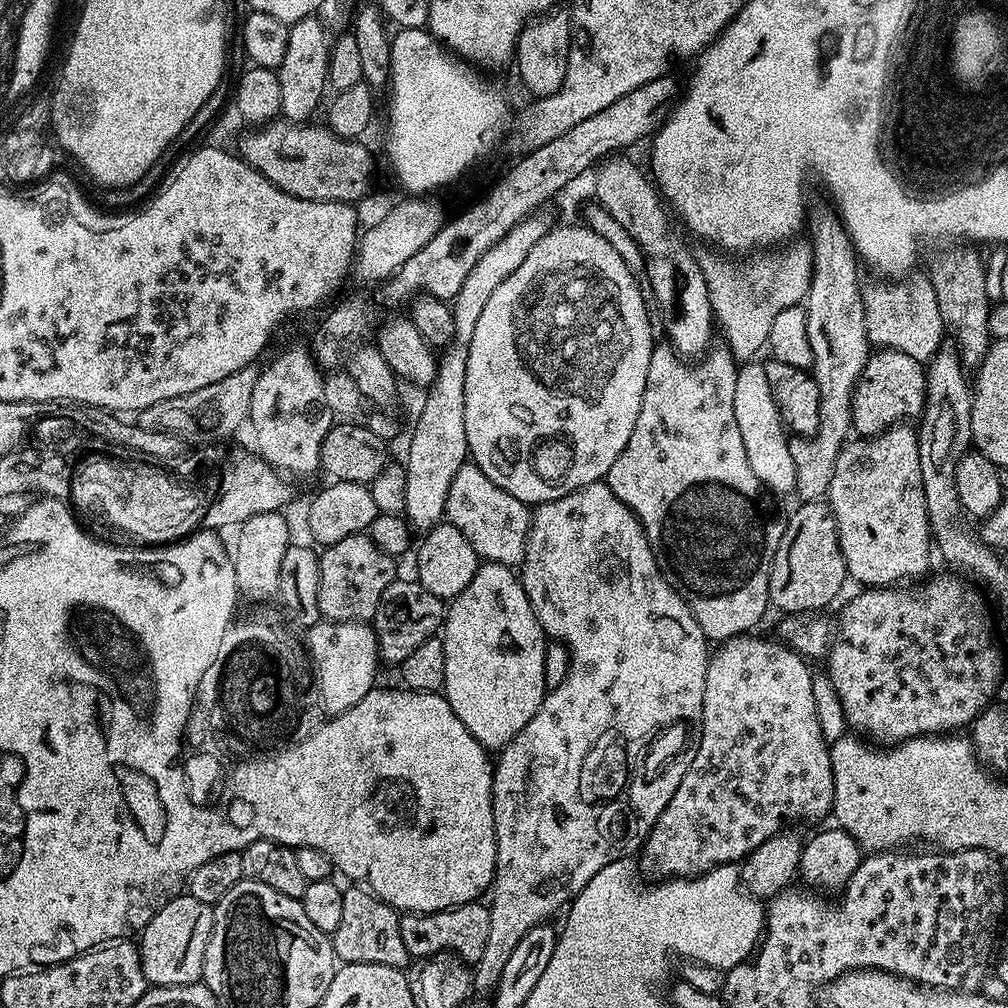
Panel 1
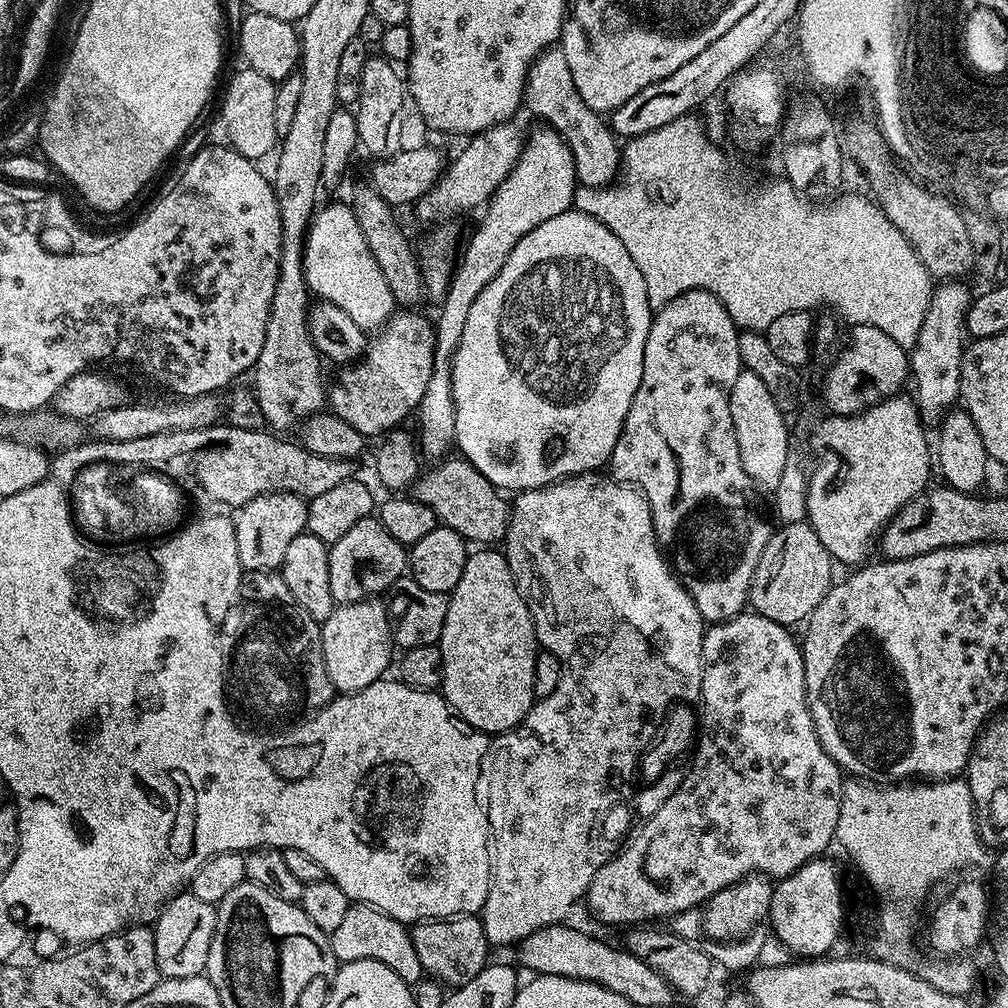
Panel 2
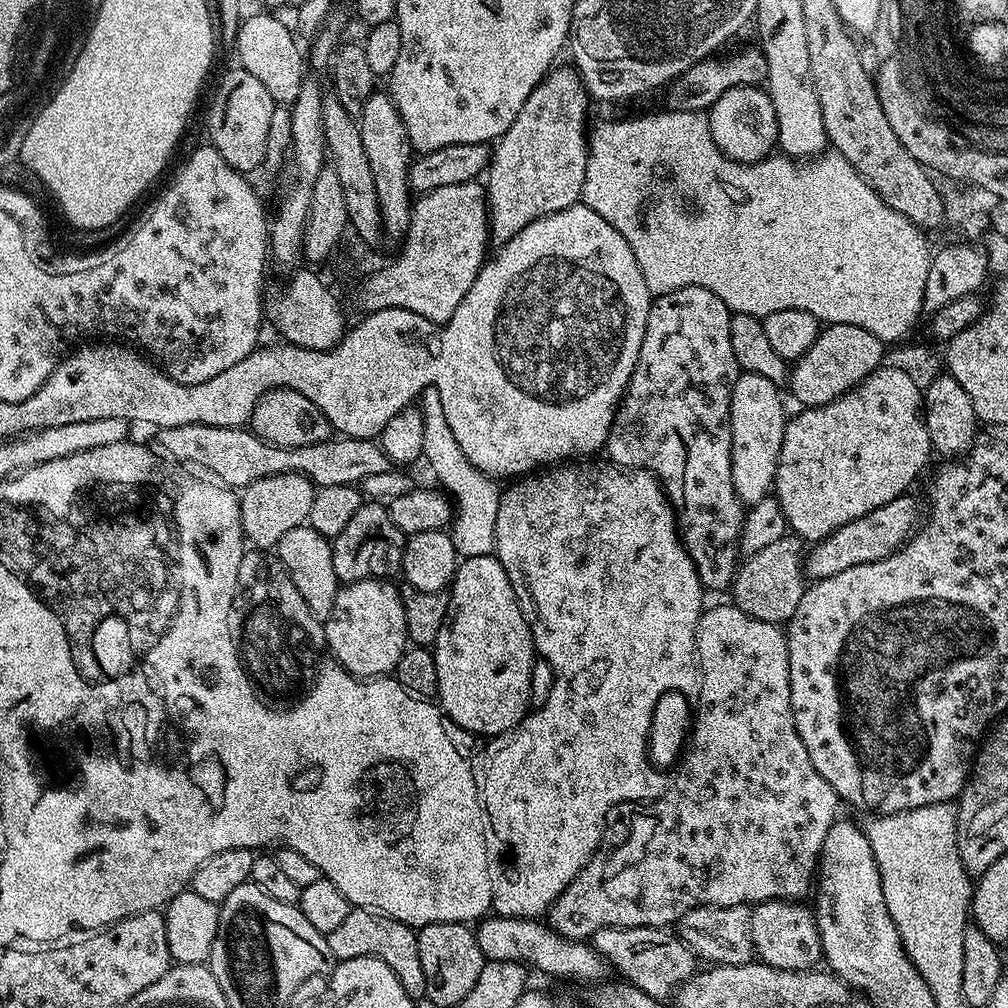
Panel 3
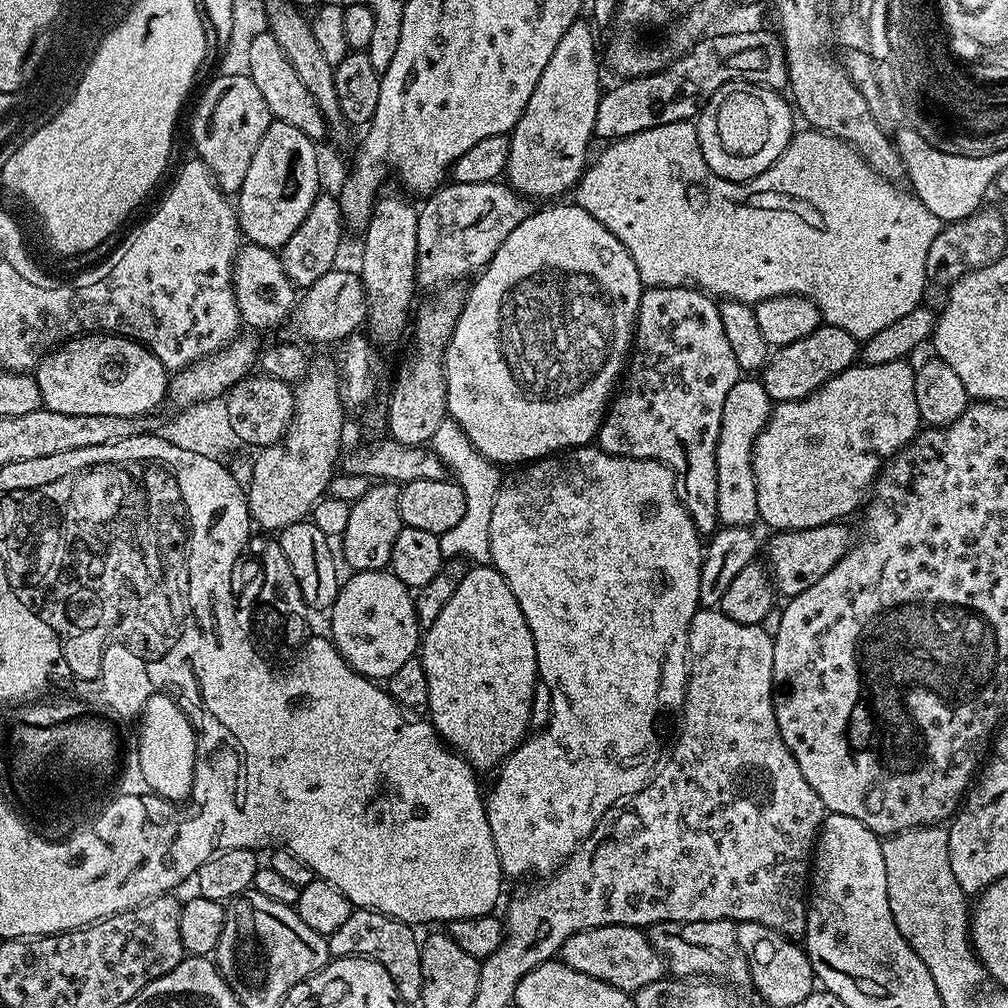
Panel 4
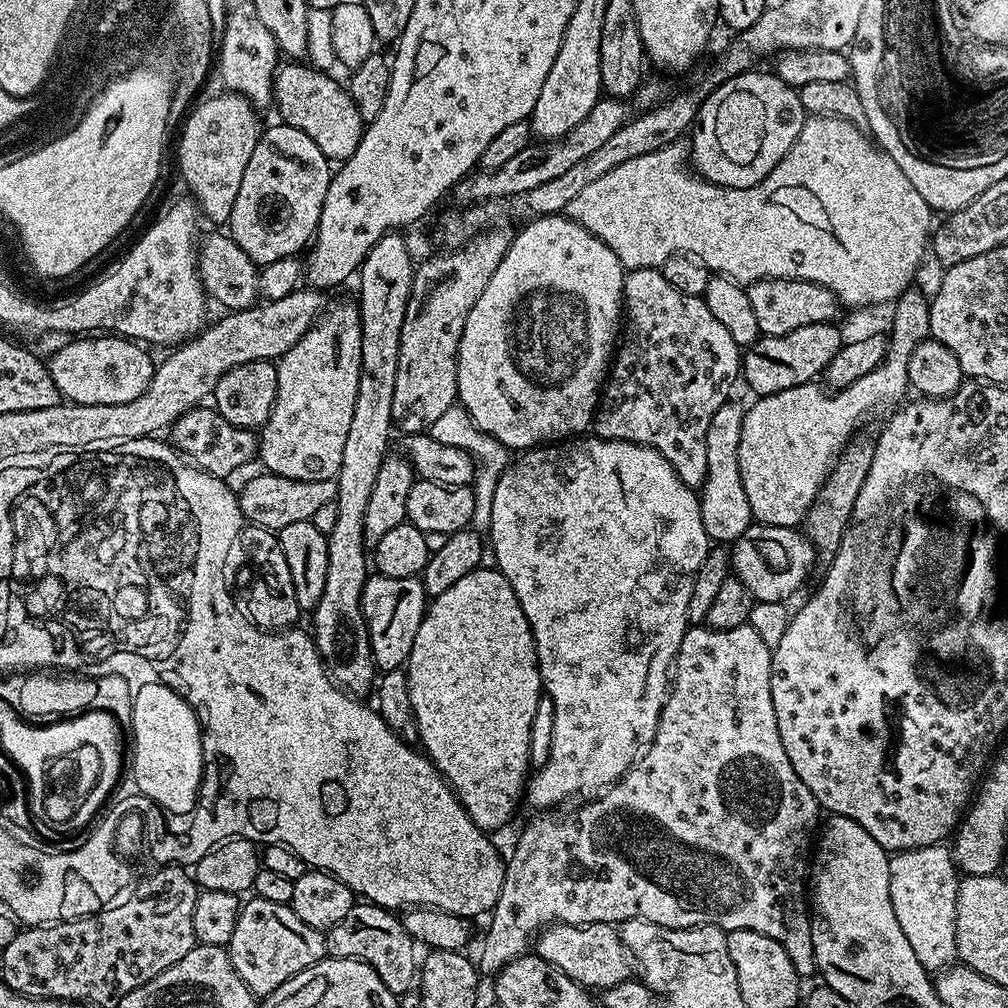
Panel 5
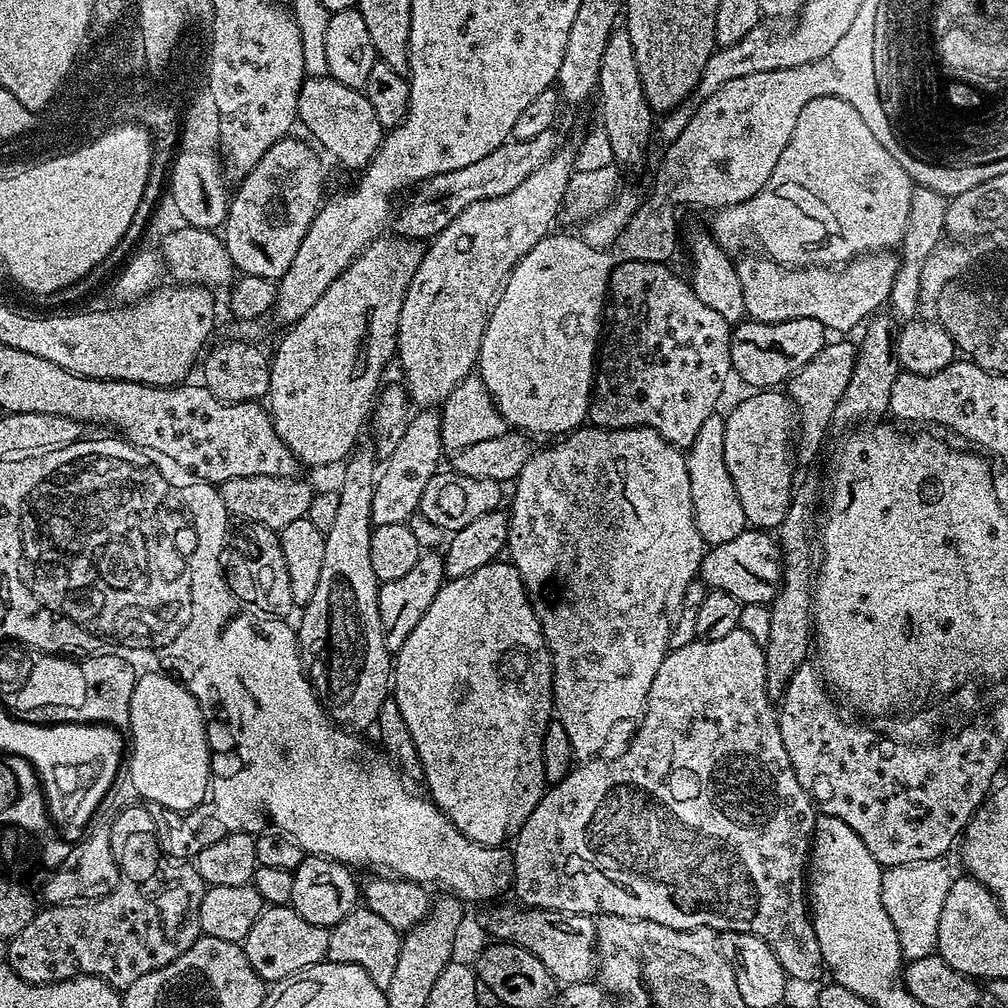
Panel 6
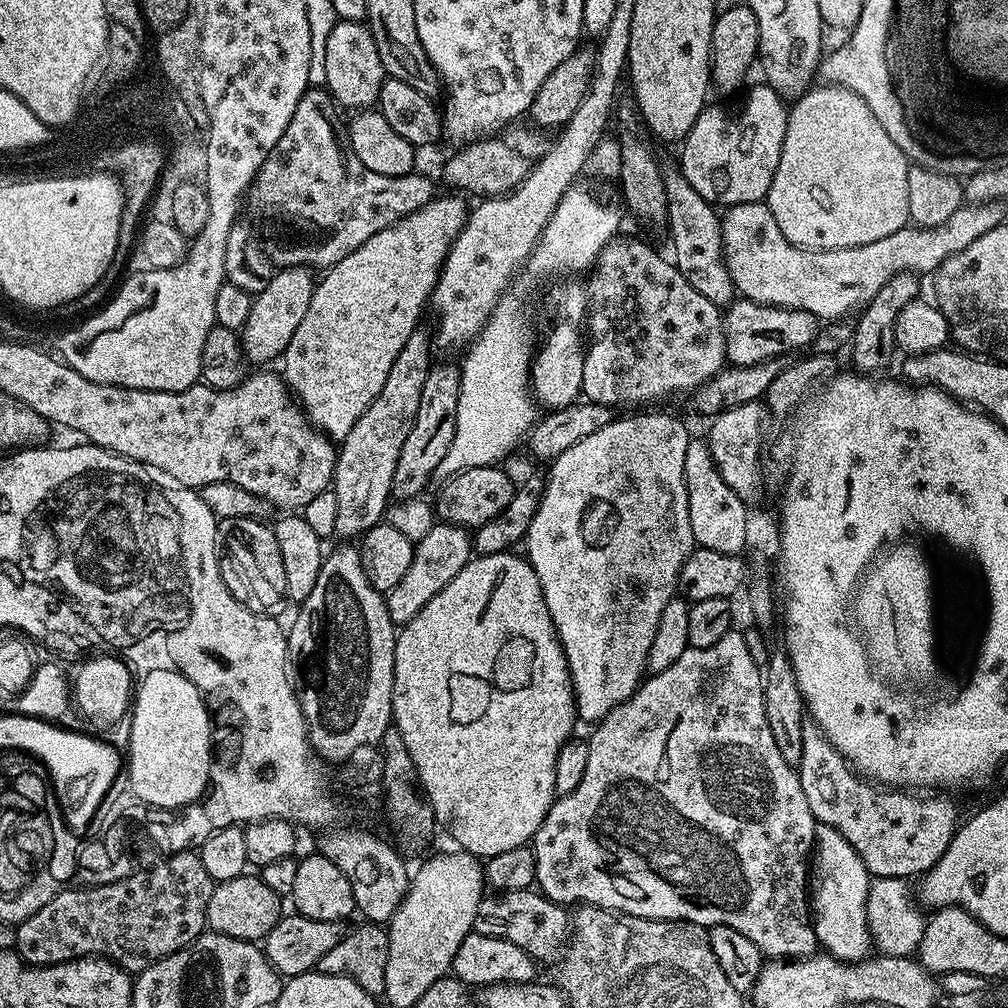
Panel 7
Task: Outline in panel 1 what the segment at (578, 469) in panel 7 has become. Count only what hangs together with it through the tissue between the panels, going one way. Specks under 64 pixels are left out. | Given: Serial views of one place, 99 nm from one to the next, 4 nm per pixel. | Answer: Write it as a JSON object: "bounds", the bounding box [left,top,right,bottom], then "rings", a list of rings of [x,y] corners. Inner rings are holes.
{"bounds":[472,483,710,993],"rings":[[[607,483],[591,484],[582,486],[554,502],[546,502],[539,505],[532,512],[532,525],[528,531],[528,541],[526,542],[526,554],[523,564],[518,568],[518,579],[524,588],[525,594],[530,598],[530,606],[538,618],[538,622],[544,627],[545,637],[551,638],[557,644],[564,644],[568,647],[570,658],[570,670],[566,674],[566,682],[562,686],[551,689],[545,695],[542,706],[518,730],[518,734],[505,748],[499,749],[495,757],[492,770],[492,813],[494,814],[494,830],[496,831],[496,875],[492,878],[490,889],[490,934],[486,942],[486,950],[482,950],[482,958],[474,966],[472,978],[473,989],[477,993],[491,993],[496,987],[496,983],[502,978],[502,970],[509,960],[514,946],[522,942],[522,934],[534,926],[551,921],[552,915],[565,906],[571,905],[576,899],[576,895],[612,860],[617,859],[618,852],[615,847],[602,846],[602,842],[596,835],[596,828],[593,828],[592,812],[588,811],[587,805],[579,801],[575,793],[577,773],[580,772],[581,757],[584,757],[588,744],[599,736],[605,728],[624,729],[624,732],[641,733],[650,732],[657,725],[667,728],[668,725],[683,722],[699,721],[702,714],[702,694],[706,694],[706,666],[710,655],[710,641],[704,635],[702,626],[694,618],[690,606],[685,600],[672,589],[671,584],[666,582],[666,578],[661,574],[660,568],[656,565],[656,556],[652,552],[652,547],[648,544],[648,539],[644,533],[644,527],[640,524],[640,519],[633,514],[622,501],[620,501],[607,486]]]}

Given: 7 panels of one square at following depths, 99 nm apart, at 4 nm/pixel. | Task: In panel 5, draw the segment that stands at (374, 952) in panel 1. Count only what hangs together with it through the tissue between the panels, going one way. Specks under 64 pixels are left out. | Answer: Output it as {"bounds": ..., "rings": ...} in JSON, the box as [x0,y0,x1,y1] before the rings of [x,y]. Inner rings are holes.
{"bounds":[326,902,418,998],"rings":[[[367,902],[353,903],[350,914],[338,922],[338,926],[327,929],[326,948],[333,957],[342,960],[361,960],[366,962],[386,982],[397,998],[413,991],[418,980],[418,956],[416,941],[406,934],[403,919],[395,911],[379,908]]]}

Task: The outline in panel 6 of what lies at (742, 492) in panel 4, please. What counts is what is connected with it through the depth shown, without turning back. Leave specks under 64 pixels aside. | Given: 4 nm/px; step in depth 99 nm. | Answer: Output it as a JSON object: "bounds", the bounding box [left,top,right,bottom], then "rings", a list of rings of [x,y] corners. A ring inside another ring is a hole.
{"bounds":[686,414,746,546],"rings":[[[713,414],[706,418],[706,422],[702,422],[694,442],[686,449],[694,522],[698,526],[698,534],[702,534],[708,546],[730,542],[730,538],[738,538],[738,534],[746,531],[742,502],[738,502],[738,490],[734,490],[734,478],[730,478],[730,470],[726,470],[724,435],[724,416]]]}

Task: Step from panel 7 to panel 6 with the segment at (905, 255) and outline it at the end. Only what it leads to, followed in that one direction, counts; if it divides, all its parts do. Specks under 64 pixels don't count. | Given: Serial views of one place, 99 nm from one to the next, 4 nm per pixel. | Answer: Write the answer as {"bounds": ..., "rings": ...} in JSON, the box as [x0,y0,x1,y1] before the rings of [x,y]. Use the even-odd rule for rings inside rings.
{"bounds":[736,250,900,334],"rings":[[[892,250],[883,252],[866,252],[849,260],[843,266],[809,266],[794,268],[787,264],[779,264],[777,260],[769,260],[763,254],[757,256],[741,255],[736,260],[738,278],[742,278],[742,294],[746,294],[746,313],[758,322],[790,322],[794,318],[814,318],[822,322],[825,329],[836,331],[836,334],[848,334],[851,328],[859,329],[873,314],[890,301],[890,290],[894,286],[894,278],[900,270],[897,253]]]}

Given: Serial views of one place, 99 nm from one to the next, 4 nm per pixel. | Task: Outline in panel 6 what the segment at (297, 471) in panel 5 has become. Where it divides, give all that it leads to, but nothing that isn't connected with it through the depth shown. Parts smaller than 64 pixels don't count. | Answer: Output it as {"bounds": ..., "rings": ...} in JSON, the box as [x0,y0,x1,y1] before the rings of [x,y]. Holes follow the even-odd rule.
{"bounds":[266,234,425,466],"rings":[[[388,234],[379,240],[375,240],[370,246],[366,246],[358,254],[358,258],[354,258],[350,262],[350,266],[346,270],[342,270],[342,274],[338,274],[338,278],[334,278],[334,282],[330,282],[326,294],[322,294],[322,298],[318,298],[318,302],[314,302],[314,306],[310,306],[310,310],[306,310],[306,314],[302,314],[302,318],[298,318],[298,322],[291,325],[287,329],[288,332],[280,340],[280,345],[276,348],[276,357],[271,357],[269,366],[269,390],[266,395],[266,404],[270,409],[270,415],[273,419],[272,425],[278,434],[278,438],[282,438],[282,442],[286,442],[286,446],[295,454],[299,463],[308,466],[328,466],[330,464],[339,465],[343,463],[353,450],[357,447],[356,439],[360,436],[360,427],[367,425],[370,420],[370,413],[374,407],[374,401],[382,387],[382,381],[385,379],[384,367],[388,363],[393,363],[396,351],[396,335],[398,334],[398,318],[402,310],[402,302],[406,290],[410,286],[410,282],[414,278],[414,274],[418,270],[418,266],[424,257],[425,245],[416,239],[401,238],[396,234]]]}

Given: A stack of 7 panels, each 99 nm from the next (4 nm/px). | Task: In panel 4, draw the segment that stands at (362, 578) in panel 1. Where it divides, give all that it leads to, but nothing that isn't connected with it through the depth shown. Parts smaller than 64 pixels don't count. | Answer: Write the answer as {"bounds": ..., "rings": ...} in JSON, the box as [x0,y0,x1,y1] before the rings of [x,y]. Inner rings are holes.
{"bounds":[338,482,405,572],"rings":[[[376,482],[352,505],[344,535],[338,540],[338,548],[340,544],[341,550],[344,551],[344,560],[352,572],[378,572],[389,567],[394,542],[405,528],[402,514],[398,510],[400,489],[401,485],[398,484]]]}

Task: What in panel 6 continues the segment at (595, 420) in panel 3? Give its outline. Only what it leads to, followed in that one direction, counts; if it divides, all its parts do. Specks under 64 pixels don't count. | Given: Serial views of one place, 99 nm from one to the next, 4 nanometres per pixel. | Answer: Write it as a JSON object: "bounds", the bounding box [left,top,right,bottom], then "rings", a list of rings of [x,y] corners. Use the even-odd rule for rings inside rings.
{"bounds":[478,232,613,438],"rings":[[[558,232],[542,237],[538,246],[523,256],[509,274],[488,313],[478,361],[480,380],[492,395],[505,425],[525,434],[541,432],[552,436],[548,438],[575,432],[588,420],[592,382],[602,343],[602,321],[606,316],[608,279],[613,269],[608,265],[604,250],[590,246],[579,235]]]}

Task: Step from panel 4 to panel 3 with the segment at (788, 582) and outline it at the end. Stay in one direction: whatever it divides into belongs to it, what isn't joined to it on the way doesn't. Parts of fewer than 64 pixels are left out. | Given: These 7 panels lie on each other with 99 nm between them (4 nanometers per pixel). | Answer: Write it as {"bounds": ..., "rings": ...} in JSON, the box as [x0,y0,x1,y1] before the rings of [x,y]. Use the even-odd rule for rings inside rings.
{"bounds":[802,494,918,582],"rings":[[[905,494],[886,502],[886,506],[878,506],[878,510],[870,510],[862,518],[854,518],[854,522],[846,522],[838,530],[834,530],[824,540],[815,541],[812,548],[807,549],[802,560],[805,577],[815,582],[822,578],[830,578],[834,574],[842,574],[842,570],[850,570],[850,566],[862,566],[870,562],[878,562],[890,554],[898,552],[918,527],[916,520],[916,500],[912,494]]]}

